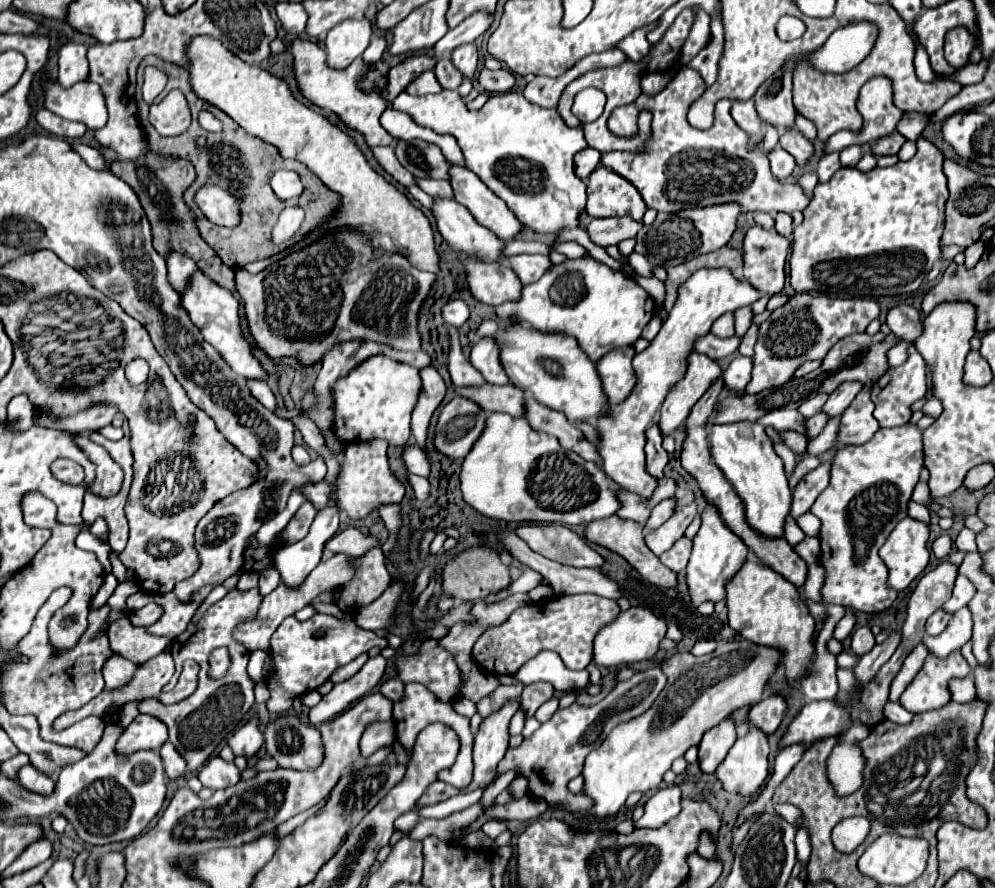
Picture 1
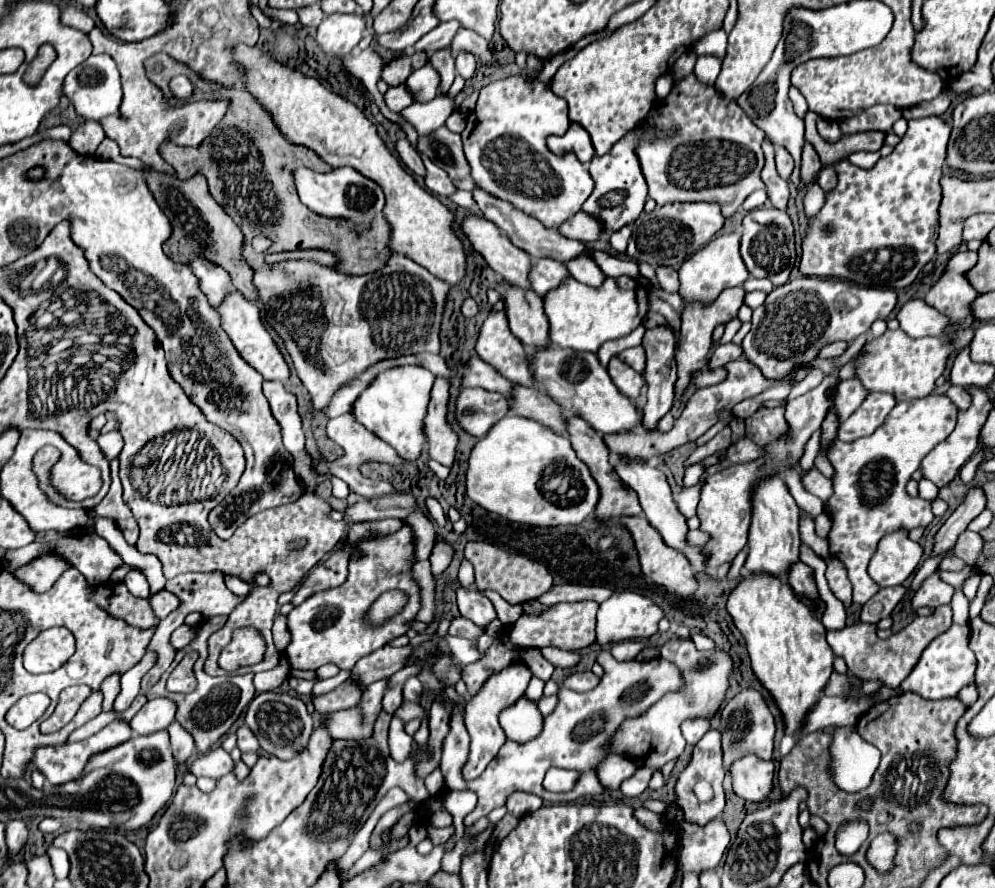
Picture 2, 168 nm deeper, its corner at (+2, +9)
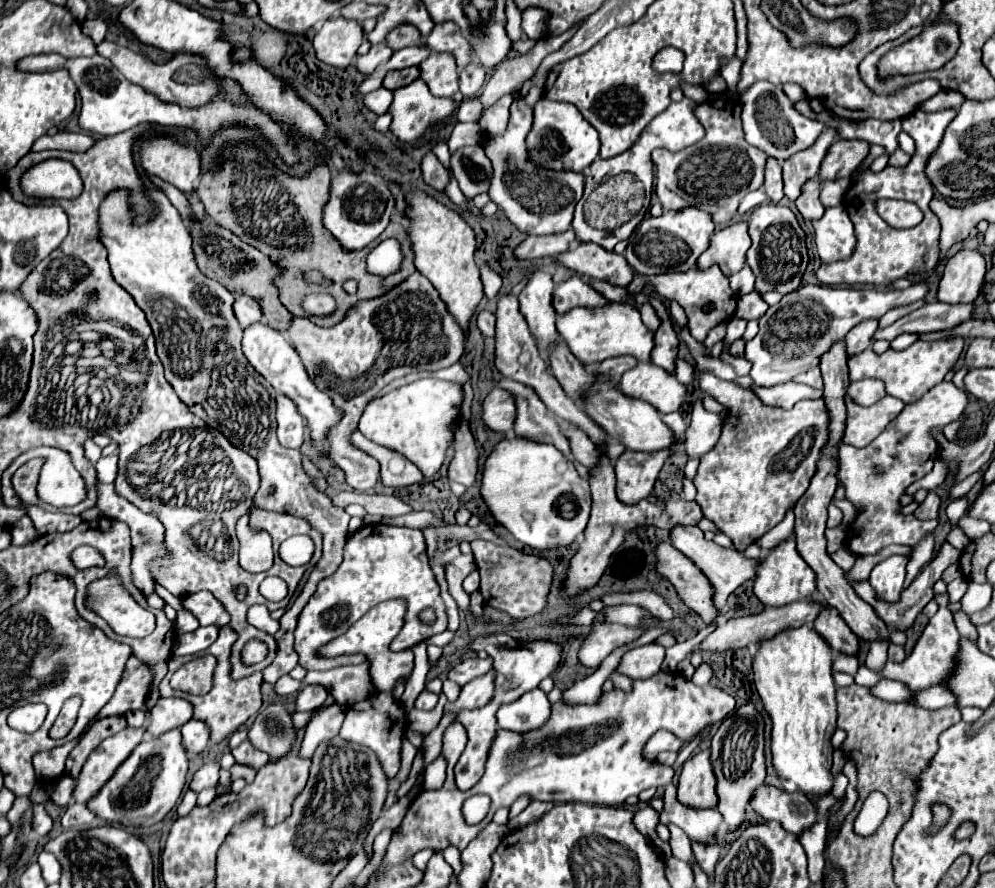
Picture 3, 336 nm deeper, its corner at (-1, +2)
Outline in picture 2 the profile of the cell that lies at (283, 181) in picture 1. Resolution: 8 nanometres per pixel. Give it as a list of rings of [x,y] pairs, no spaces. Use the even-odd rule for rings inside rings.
[[[306,167],[294,169],[294,183],[300,195],[300,201],[324,217],[342,217],[366,229],[377,213],[384,208],[384,195],[382,189],[372,183],[370,179],[358,175],[358,171],[350,167],[332,169],[330,173],[316,173]]]

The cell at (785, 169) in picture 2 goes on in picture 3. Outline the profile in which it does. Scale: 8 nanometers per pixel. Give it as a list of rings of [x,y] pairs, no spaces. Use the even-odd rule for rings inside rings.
[[[825,128],[825,132],[819,136],[815,146],[809,150],[793,154],[789,160],[783,162],[783,182],[785,182],[785,196],[789,200],[797,200],[801,196],[803,184],[807,180],[813,180],[819,172],[821,160],[825,158],[829,146],[835,142],[837,132]]]

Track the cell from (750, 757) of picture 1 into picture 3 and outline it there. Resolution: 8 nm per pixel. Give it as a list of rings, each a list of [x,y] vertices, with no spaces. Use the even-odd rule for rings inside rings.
[[[759,786],[751,808],[765,820],[777,820],[787,832],[799,836],[817,822],[817,804],[803,792],[785,792],[775,786]]]

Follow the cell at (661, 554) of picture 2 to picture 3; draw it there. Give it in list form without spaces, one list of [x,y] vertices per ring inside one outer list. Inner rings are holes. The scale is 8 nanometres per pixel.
[[[669,542],[657,546],[657,572],[665,576],[679,592],[681,600],[695,610],[709,626],[719,618],[719,610],[713,604],[713,586],[705,574]]]

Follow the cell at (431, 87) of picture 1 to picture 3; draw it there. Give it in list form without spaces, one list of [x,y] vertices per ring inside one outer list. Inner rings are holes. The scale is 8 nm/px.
[[[417,78],[413,80],[409,86],[405,88],[397,88],[393,92],[393,104],[389,106],[389,114],[393,116],[391,122],[391,132],[401,140],[401,142],[415,142],[419,138],[425,136],[425,132],[429,128],[433,128],[439,122],[445,122],[447,118],[451,118],[451,114],[459,108],[459,102],[455,102],[453,98],[437,98],[429,92],[427,84]]]

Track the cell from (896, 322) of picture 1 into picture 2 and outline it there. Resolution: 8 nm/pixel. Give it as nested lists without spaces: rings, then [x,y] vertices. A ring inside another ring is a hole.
[[[910,299],[904,303],[896,315],[900,329],[910,337],[928,337],[942,335],[948,319],[940,315],[936,309],[928,307],[922,299]]]

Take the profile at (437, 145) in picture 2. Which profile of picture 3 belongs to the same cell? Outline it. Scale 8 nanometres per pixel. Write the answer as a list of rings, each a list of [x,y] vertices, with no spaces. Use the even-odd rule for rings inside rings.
[[[481,144],[465,146],[451,154],[453,176],[459,182],[461,192],[467,198],[473,198],[481,192],[489,190],[489,182],[493,178],[493,166]]]

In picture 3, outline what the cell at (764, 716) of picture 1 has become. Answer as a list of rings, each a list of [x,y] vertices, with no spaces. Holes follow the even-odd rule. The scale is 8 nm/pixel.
[[[745,704],[733,710],[717,728],[711,740],[711,764],[717,776],[717,810],[723,816],[727,832],[735,832],[743,826],[749,798],[753,790],[765,780],[765,756],[763,756],[763,718],[753,704]]]

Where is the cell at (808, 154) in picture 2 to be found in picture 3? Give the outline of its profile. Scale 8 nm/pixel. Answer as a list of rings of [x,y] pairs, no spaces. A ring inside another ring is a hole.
[[[813,178],[805,184],[803,194],[797,198],[795,204],[805,220],[817,220],[825,212],[825,206],[819,200],[819,192],[821,192],[821,182],[817,178]]]

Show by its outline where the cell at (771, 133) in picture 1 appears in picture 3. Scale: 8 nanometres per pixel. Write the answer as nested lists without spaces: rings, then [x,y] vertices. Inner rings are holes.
[[[767,158],[763,188],[765,188],[771,202],[779,202],[785,196],[783,194],[783,180],[781,180],[781,164],[775,158]]]

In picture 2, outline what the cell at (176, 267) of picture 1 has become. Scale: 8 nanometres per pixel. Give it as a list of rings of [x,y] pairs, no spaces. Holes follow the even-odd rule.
[[[204,257],[192,259],[188,263],[188,267],[190,267],[190,271],[194,271],[194,275],[202,287],[202,293],[206,295],[206,299],[212,307],[216,307],[228,291],[234,291],[230,275],[222,267],[210,263],[208,259],[204,259]]]

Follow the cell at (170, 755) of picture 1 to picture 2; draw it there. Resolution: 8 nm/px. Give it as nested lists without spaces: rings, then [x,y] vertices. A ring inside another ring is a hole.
[[[172,723],[168,727],[170,733],[170,747],[172,747],[172,755],[176,763],[184,763],[192,753],[194,753],[194,739],[190,733],[186,733],[180,723]]]

